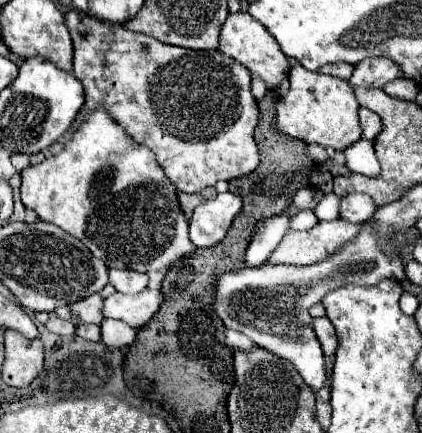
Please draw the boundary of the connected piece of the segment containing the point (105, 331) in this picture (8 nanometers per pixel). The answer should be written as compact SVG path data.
M103 320L101 322L101 342L109 348L127 348L135 342L137 330L127 326L121 320Z

